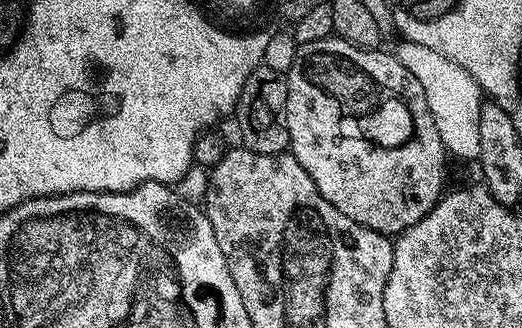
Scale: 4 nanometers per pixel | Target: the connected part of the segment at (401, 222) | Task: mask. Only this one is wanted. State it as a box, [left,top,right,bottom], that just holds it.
[288,34,448,238]

